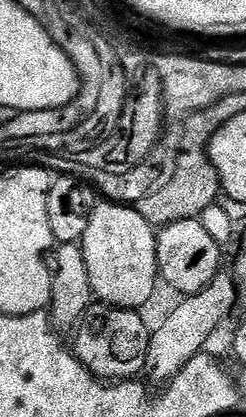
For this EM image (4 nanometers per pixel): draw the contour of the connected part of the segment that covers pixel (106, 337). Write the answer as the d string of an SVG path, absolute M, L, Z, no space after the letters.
M93 304L84 312L79 325L74 327L74 334L73 353L79 363L96 378L114 384L144 373L151 332L146 330L146 324L141 320L138 310Z

